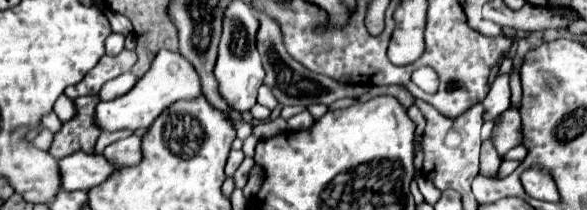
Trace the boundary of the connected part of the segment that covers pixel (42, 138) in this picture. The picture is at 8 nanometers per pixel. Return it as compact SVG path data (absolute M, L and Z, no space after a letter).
M41 126L41 130L39 130L39 134L35 136L33 144L35 144L37 148L41 148L41 150L49 150L51 140L53 140L53 134L51 134L47 128L43 128L43 126Z

